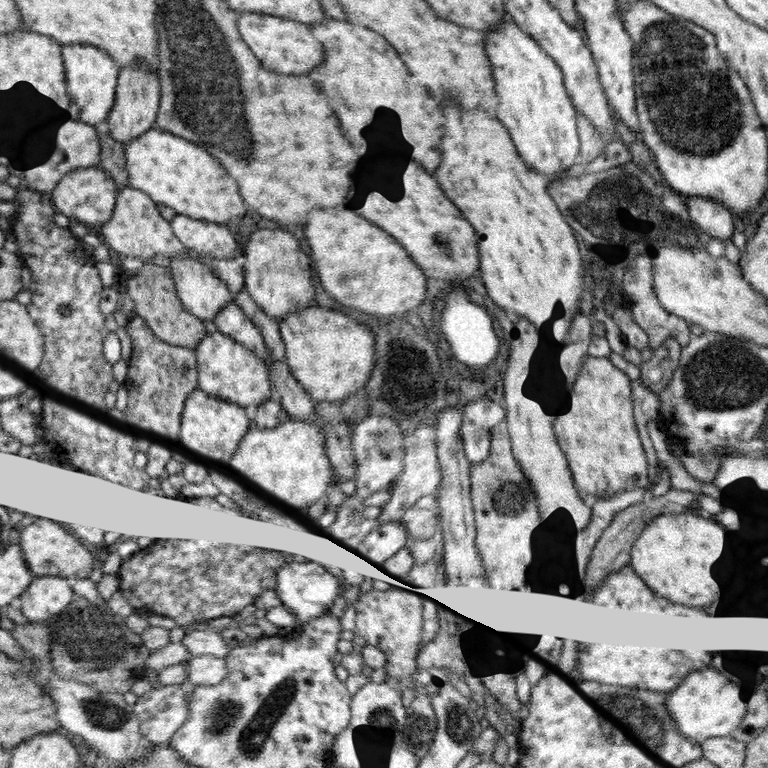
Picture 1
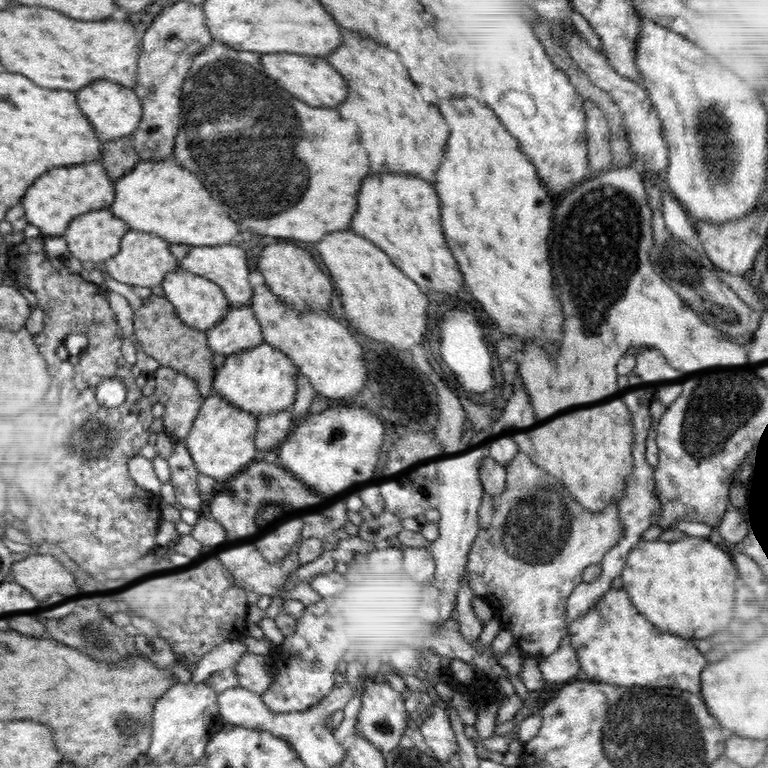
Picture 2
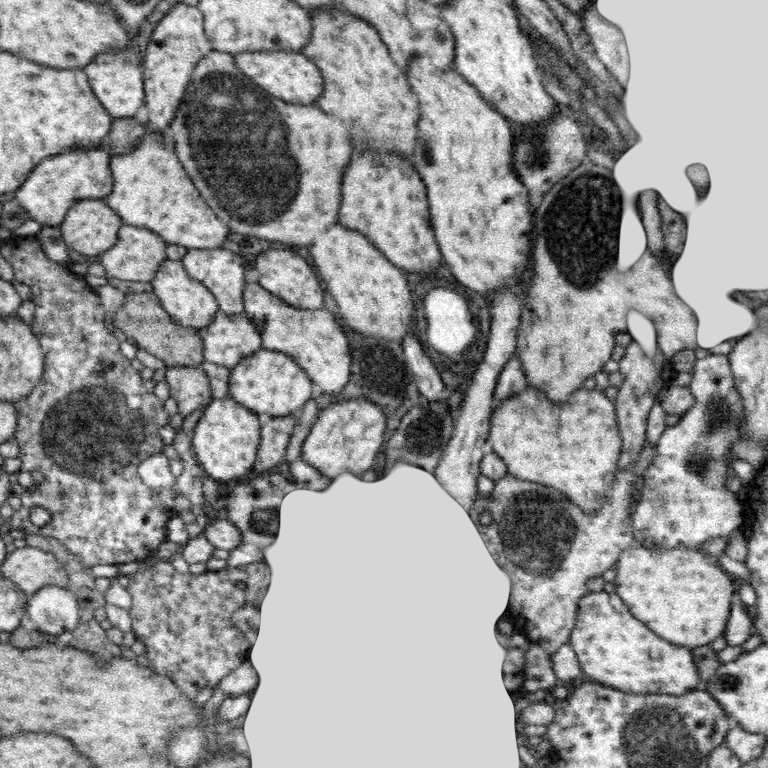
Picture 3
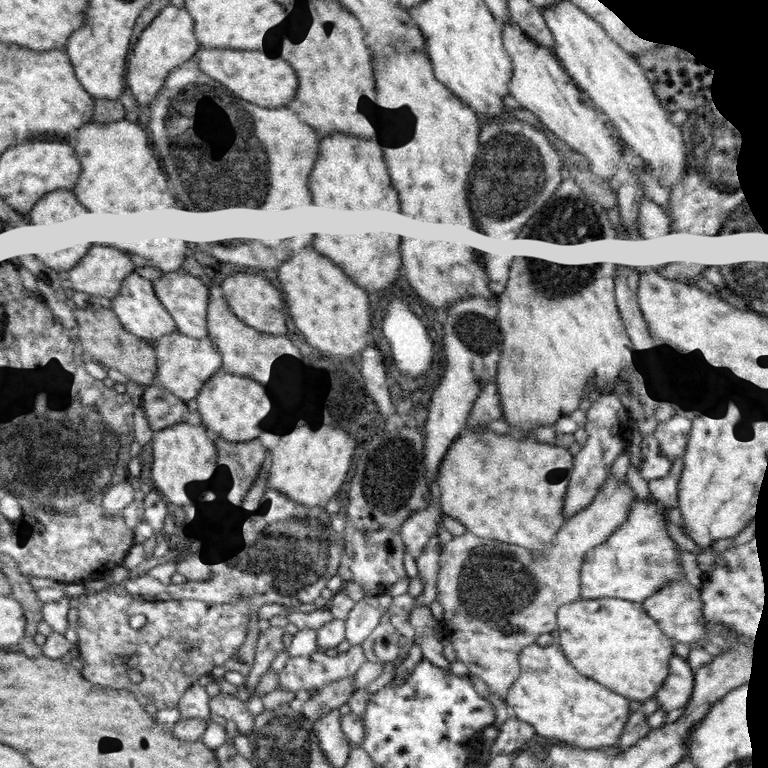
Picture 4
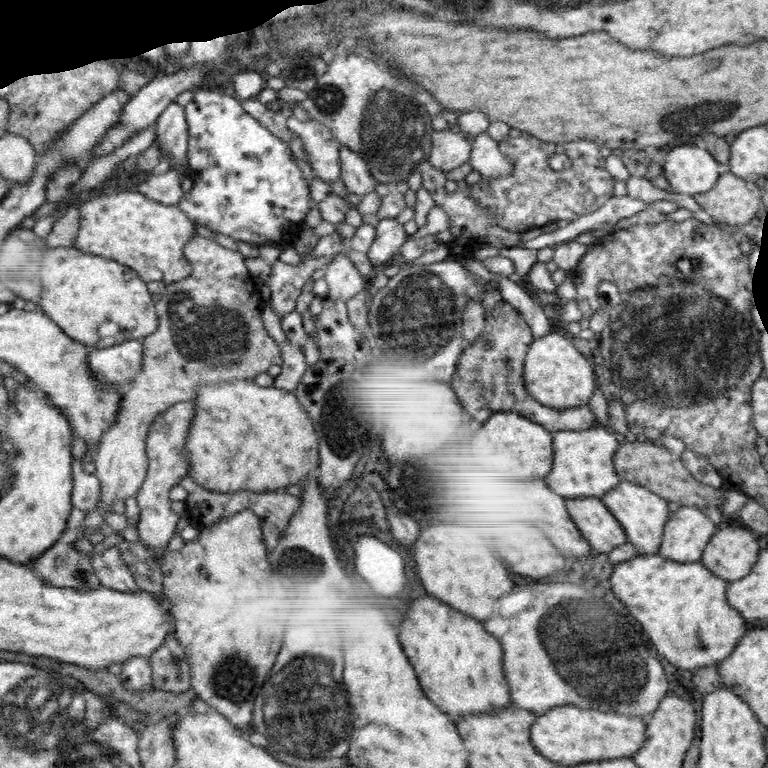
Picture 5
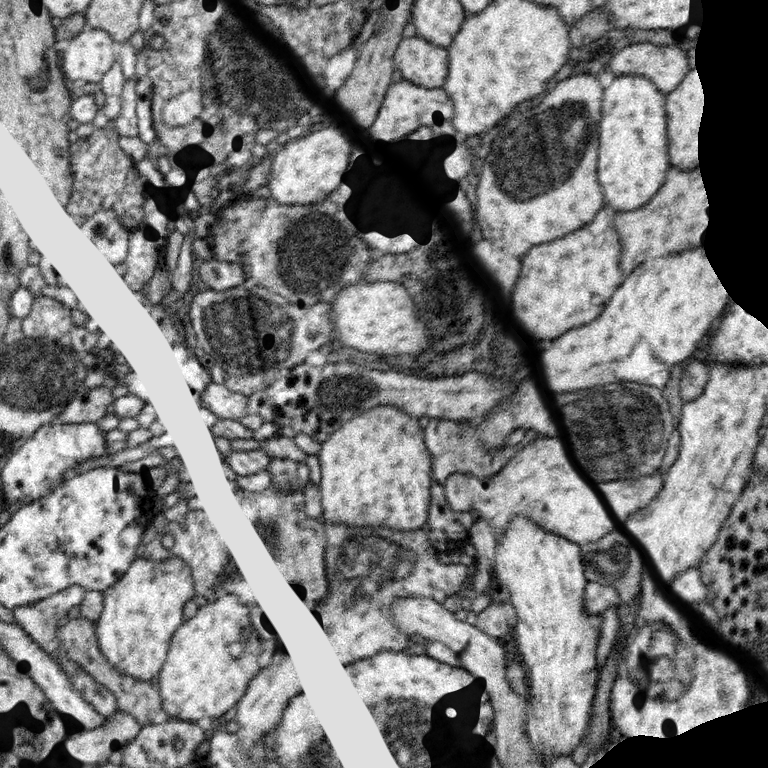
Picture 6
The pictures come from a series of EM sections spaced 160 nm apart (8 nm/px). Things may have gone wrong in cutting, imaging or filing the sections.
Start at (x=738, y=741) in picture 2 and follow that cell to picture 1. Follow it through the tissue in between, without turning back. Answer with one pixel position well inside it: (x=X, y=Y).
(x=729, y=756)

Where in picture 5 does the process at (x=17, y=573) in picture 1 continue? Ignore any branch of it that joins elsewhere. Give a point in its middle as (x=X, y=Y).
(x=754, y=149)

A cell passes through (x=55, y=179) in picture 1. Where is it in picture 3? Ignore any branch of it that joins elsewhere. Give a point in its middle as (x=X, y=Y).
(x=61, y=182)

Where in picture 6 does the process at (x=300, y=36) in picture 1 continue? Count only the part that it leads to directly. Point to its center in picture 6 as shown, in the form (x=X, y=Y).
(x=632, y=164)

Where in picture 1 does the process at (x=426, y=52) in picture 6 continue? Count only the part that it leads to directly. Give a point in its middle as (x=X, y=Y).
(x=135, y=228)

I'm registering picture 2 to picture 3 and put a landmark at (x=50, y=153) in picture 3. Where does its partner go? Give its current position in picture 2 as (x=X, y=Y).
(x=44, y=164)

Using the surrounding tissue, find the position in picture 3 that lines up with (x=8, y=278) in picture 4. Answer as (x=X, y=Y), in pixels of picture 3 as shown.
(x=38, y=261)

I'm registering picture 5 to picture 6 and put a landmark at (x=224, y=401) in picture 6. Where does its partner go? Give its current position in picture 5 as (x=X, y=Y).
(x=342, y=295)

